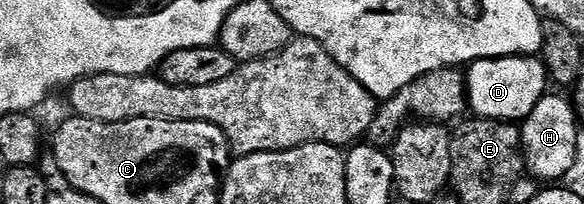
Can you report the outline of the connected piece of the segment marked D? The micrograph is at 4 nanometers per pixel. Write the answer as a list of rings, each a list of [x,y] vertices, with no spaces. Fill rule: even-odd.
[[[514,56],[511,58],[478,58],[476,62],[472,63],[467,70],[467,106],[470,111],[474,110],[476,117],[481,120],[492,120],[494,122],[507,122],[510,124],[520,123],[522,120],[528,118],[529,113],[535,108],[535,104],[539,104],[539,100],[546,97],[547,90],[547,75],[543,62],[533,56]]]

